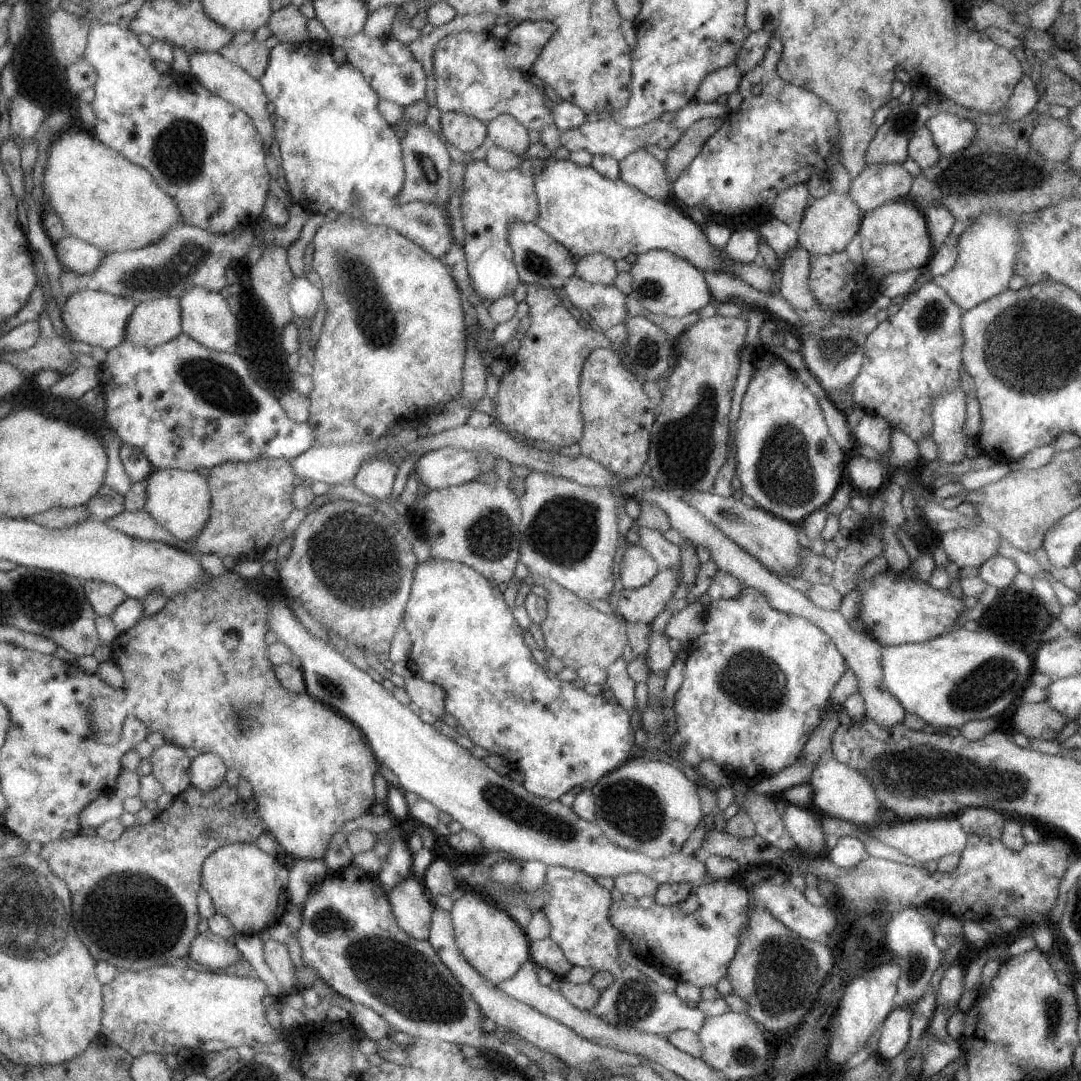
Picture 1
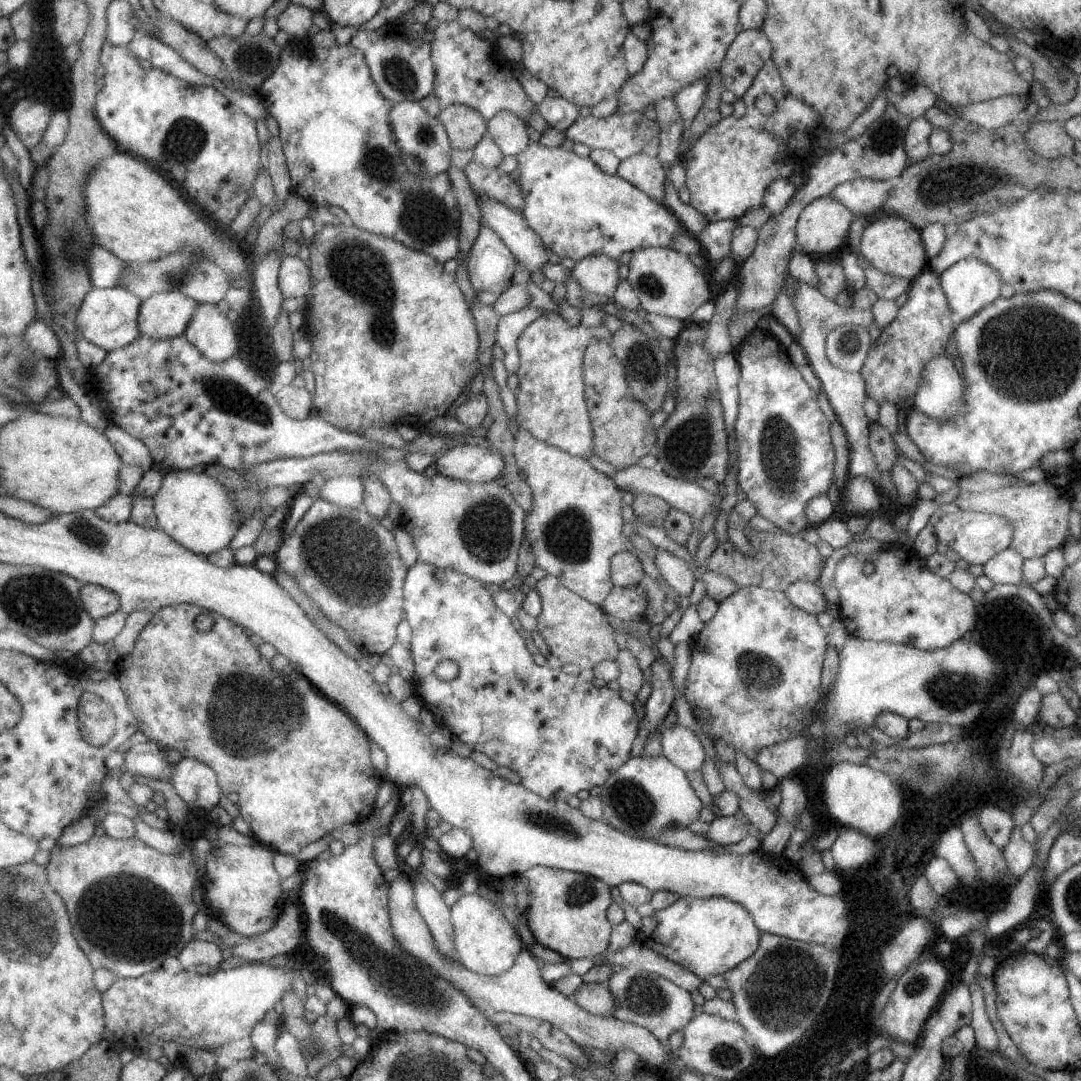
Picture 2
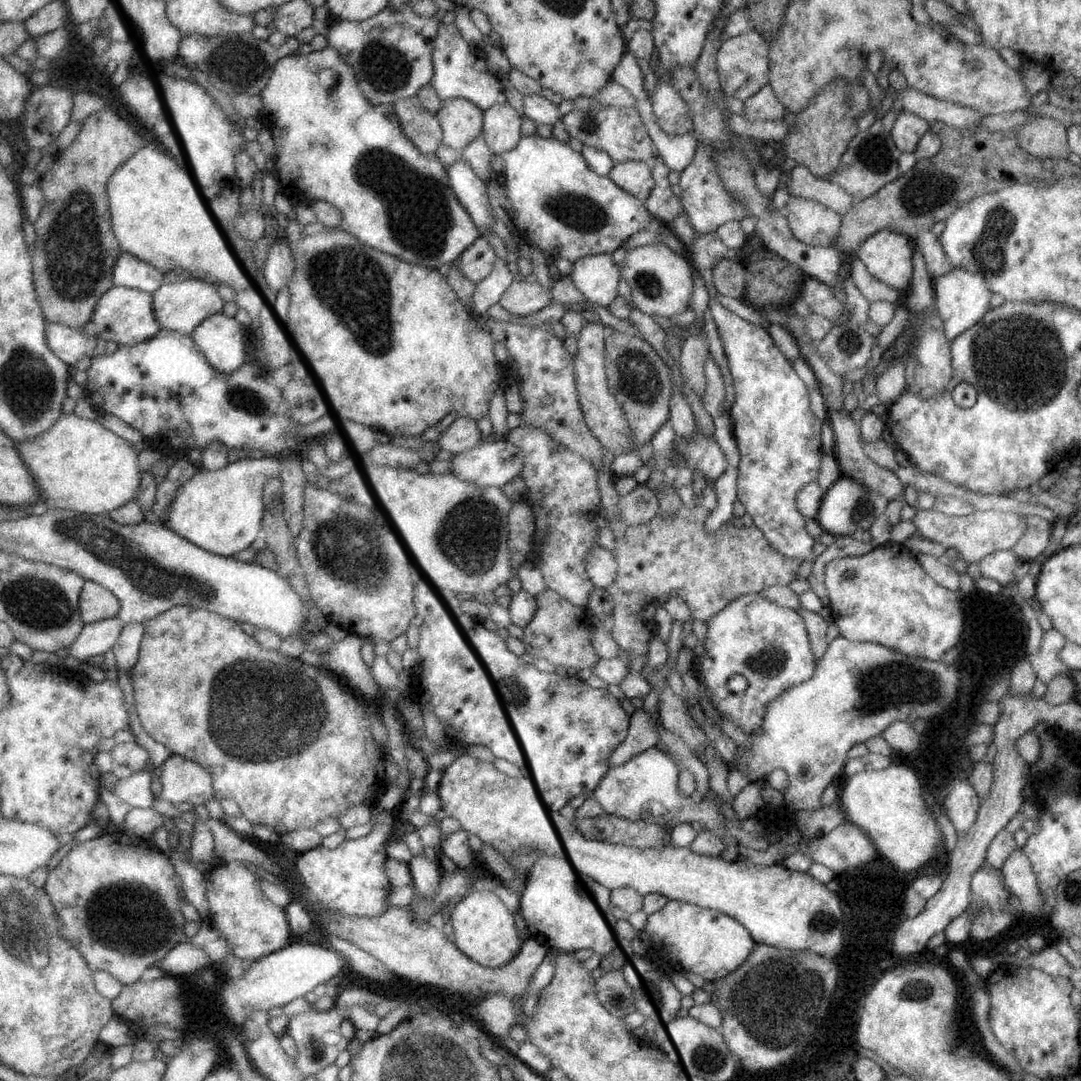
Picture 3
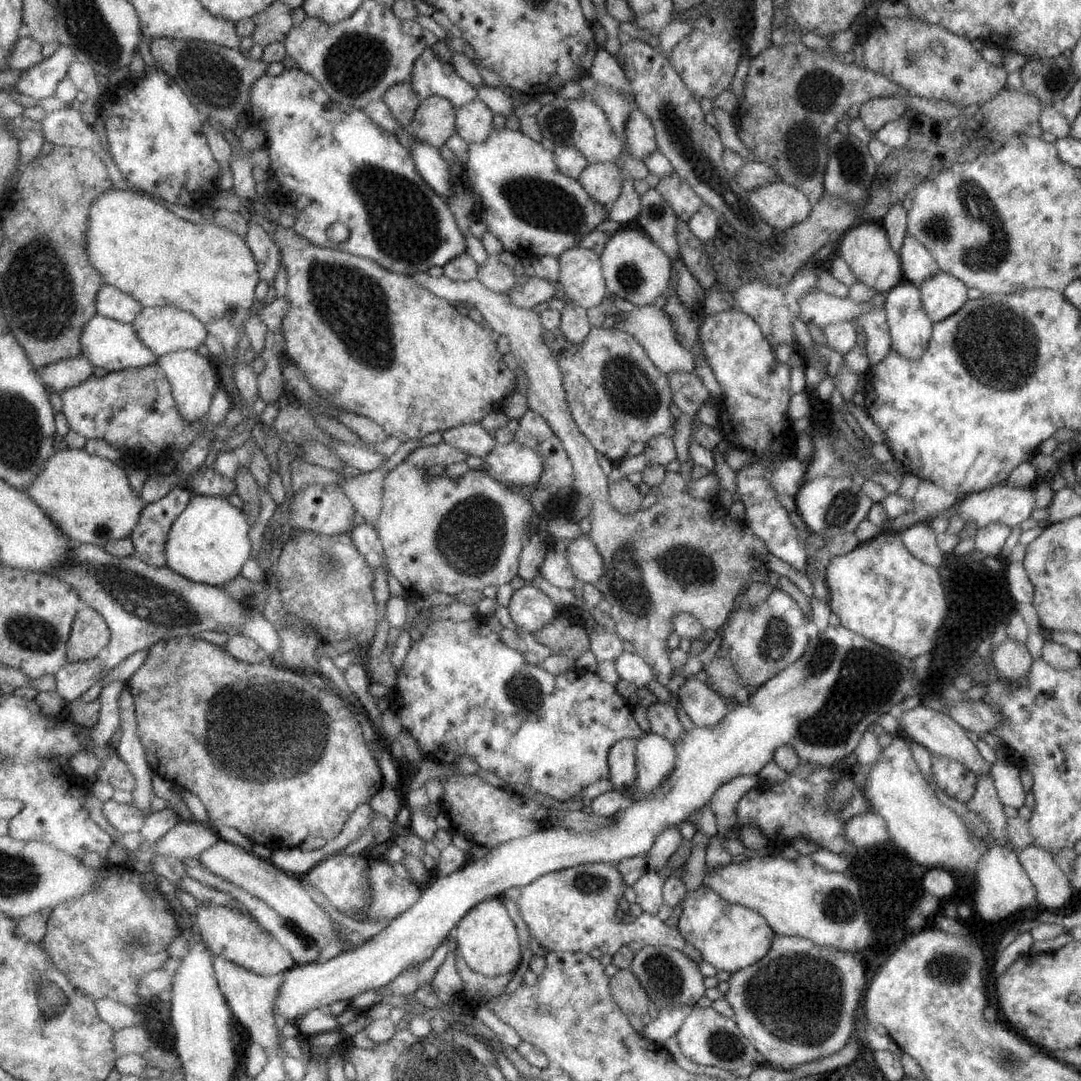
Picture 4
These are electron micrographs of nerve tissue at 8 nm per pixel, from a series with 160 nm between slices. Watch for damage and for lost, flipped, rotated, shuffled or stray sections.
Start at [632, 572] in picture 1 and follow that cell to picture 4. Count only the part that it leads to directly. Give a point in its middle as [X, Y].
[584, 557]

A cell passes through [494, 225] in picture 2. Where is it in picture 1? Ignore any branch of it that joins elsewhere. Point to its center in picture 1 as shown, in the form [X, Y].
[542, 261]

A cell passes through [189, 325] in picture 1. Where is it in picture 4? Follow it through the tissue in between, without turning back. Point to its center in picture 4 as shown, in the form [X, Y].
[193, 379]

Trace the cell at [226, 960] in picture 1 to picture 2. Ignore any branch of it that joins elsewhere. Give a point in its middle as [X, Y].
[196, 953]

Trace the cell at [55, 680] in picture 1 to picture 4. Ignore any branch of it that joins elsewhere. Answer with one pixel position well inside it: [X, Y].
[38, 772]

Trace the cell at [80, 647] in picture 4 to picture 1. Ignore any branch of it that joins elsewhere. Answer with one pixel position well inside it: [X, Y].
[105, 598]

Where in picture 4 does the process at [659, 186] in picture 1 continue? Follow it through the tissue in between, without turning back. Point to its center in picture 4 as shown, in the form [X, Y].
[603, 181]

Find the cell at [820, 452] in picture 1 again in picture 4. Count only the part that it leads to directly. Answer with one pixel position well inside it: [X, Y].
[754, 415]

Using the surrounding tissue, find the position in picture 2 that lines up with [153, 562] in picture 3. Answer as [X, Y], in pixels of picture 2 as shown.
[149, 564]

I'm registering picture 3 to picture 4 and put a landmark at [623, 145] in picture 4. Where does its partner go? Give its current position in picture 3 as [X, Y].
[646, 148]

